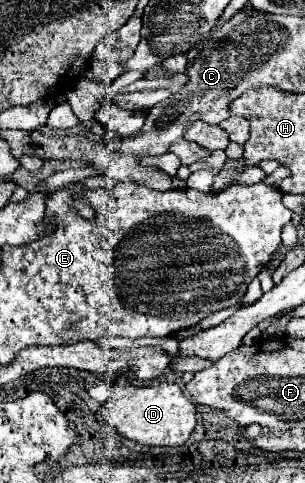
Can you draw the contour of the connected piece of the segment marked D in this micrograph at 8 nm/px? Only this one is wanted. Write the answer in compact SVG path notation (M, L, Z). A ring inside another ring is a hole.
M120 376L114 380L110 398L100 412L118 434L142 446L182 446L196 426L196 406L184 396L180 386L170 382L138 388L128 378Z

